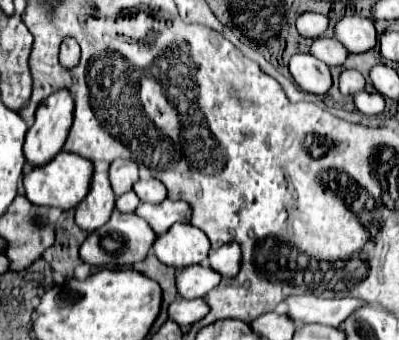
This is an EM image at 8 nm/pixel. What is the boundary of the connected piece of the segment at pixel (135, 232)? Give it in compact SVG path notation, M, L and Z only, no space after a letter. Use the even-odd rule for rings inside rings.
M114 210L110 222L104 224L100 230L92 232L84 240L84 244L80 248L80 258L94 268L118 270L118 268L126 268L126 266L134 266L136 262L142 262L148 256L154 242L156 242L156 234L152 232L152 228L146 220L142 220L136 214L122 214L122 212ZM110 234L122 234L122 236L110 236Z

